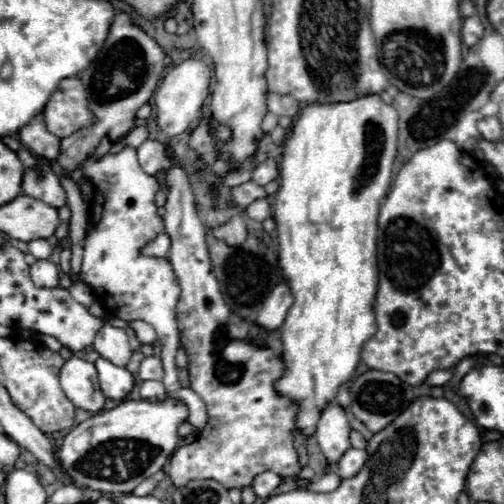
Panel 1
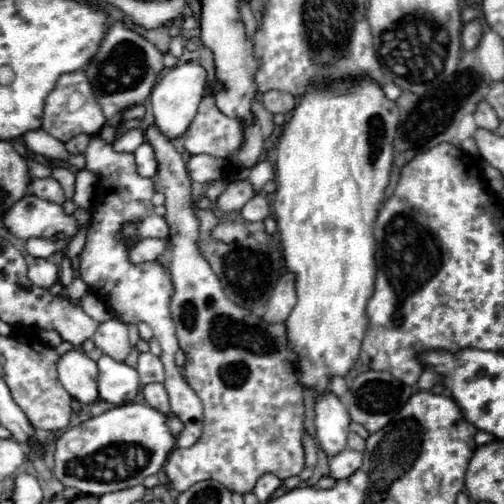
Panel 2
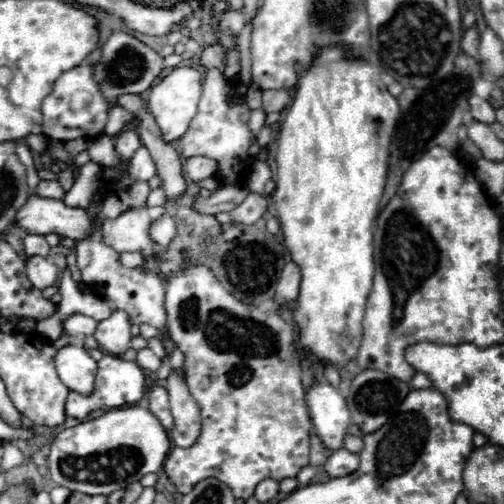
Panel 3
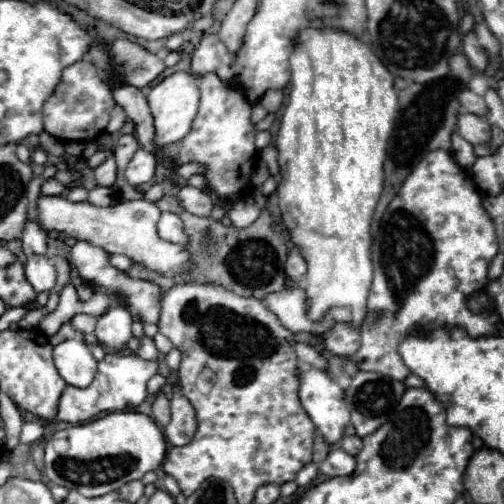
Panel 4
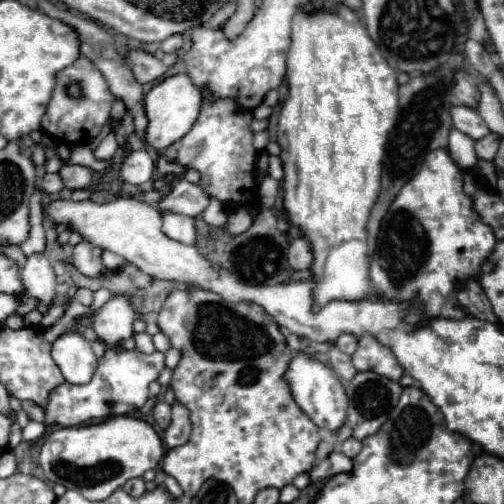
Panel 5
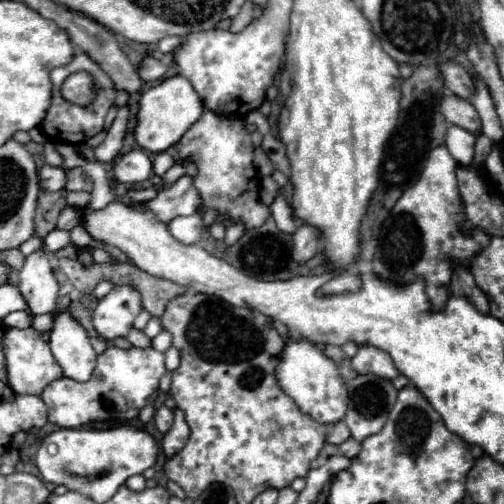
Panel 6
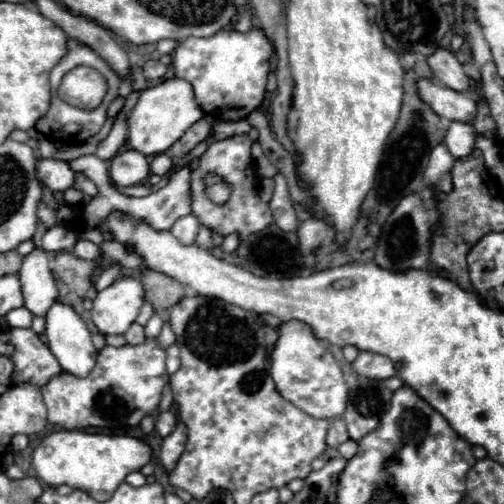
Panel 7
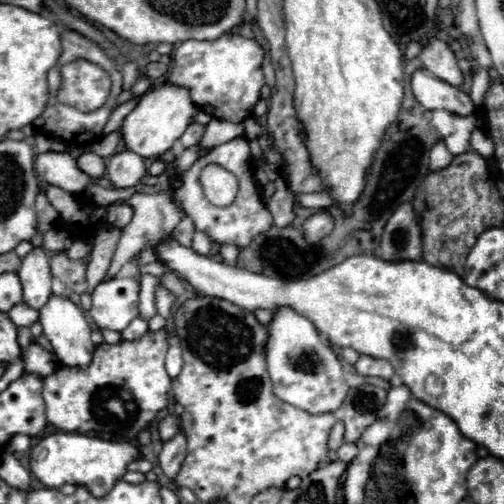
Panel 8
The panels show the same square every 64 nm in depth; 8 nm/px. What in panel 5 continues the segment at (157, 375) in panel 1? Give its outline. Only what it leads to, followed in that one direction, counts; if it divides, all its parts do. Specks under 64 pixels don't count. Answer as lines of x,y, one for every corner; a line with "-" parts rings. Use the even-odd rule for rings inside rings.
142,332
142,334
136,334
134,336
134,340
136,340
136,350
138,352
142,352
142,354
152,354
156,348
154,348
154,344
152,344
152,336
148,336
146,332

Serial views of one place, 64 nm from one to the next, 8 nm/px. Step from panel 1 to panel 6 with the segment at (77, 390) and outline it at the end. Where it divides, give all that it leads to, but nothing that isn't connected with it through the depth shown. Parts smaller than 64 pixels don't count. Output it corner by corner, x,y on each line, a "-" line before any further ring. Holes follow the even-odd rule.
68,312
56,316
50,330
50,348
66,378
86,382
92,376
96,366
96,352
90,346
86,330

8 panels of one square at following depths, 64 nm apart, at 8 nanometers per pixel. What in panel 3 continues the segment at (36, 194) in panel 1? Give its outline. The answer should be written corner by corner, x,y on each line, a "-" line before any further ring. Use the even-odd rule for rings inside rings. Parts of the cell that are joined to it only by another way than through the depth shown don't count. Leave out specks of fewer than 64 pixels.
42,180
42,182
36,186
36,194
38,194
38,196
44,196
44,198
62,200
66,192
64,192
64,188
60,186
58,180

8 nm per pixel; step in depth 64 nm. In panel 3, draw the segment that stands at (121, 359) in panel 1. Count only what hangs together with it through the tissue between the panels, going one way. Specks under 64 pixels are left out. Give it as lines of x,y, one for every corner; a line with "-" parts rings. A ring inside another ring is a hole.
112,312
110,318
98,322
98,328
94,332
94,338
98,346
114,356
122,356
130,348
130,320
126,312

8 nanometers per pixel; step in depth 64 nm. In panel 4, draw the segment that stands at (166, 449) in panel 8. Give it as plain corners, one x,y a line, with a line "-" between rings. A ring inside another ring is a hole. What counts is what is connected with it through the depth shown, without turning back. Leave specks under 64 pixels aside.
172,384
170,406
172,406
172,422
164,430
166,440
170,446
186,446
196,434
198,422
190,400
182,394
178,384

